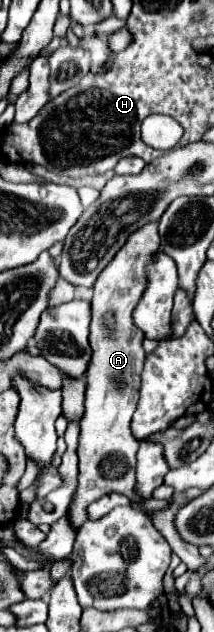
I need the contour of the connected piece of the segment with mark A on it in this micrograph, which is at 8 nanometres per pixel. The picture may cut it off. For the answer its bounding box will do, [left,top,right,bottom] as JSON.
[69,223,159,527]

